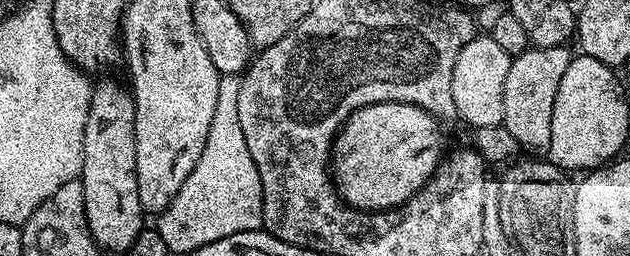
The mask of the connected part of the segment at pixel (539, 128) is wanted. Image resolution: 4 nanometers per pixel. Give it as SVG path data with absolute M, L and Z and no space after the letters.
M567 45L554 48L537 46L513 57L510 72L506 72L506 88L502 92L502 125L521 144L521 147L543 151L550 144L550 120L554 116L554 96L558 84L574 56Z

